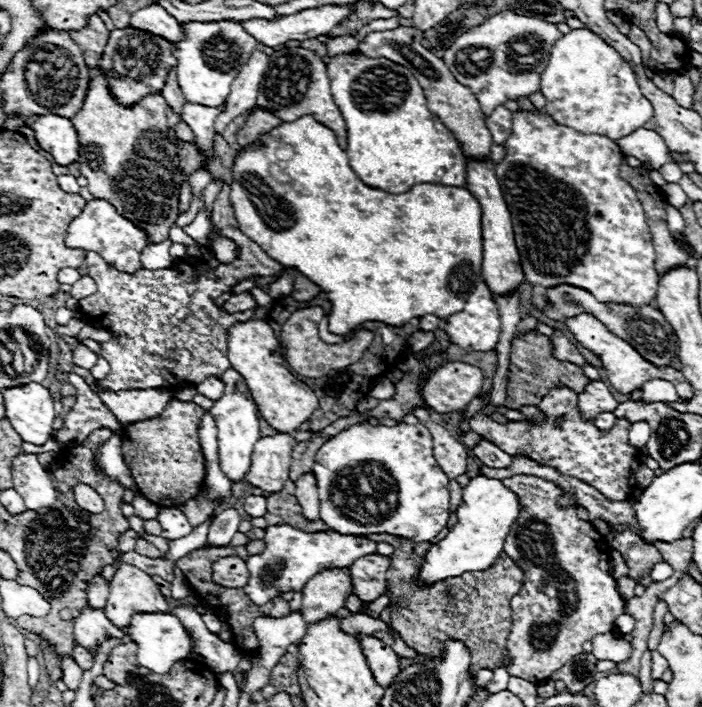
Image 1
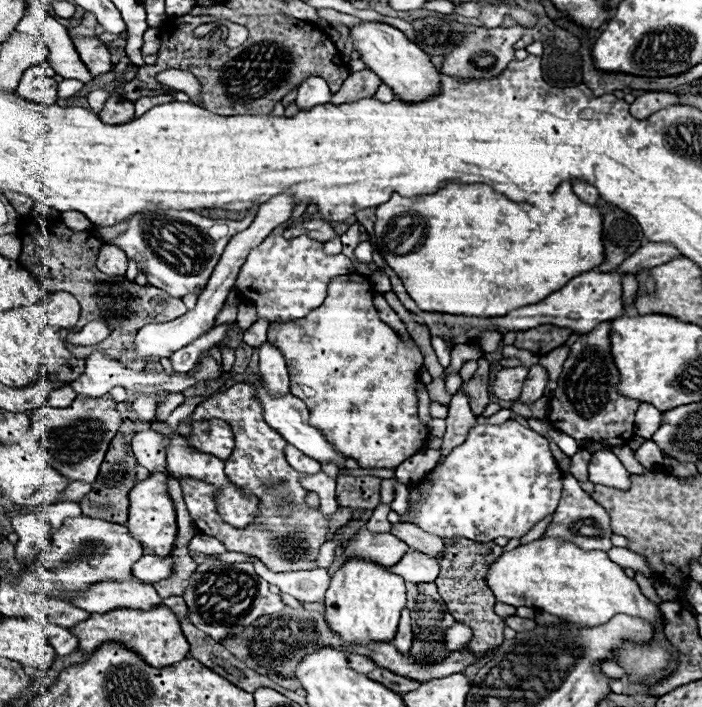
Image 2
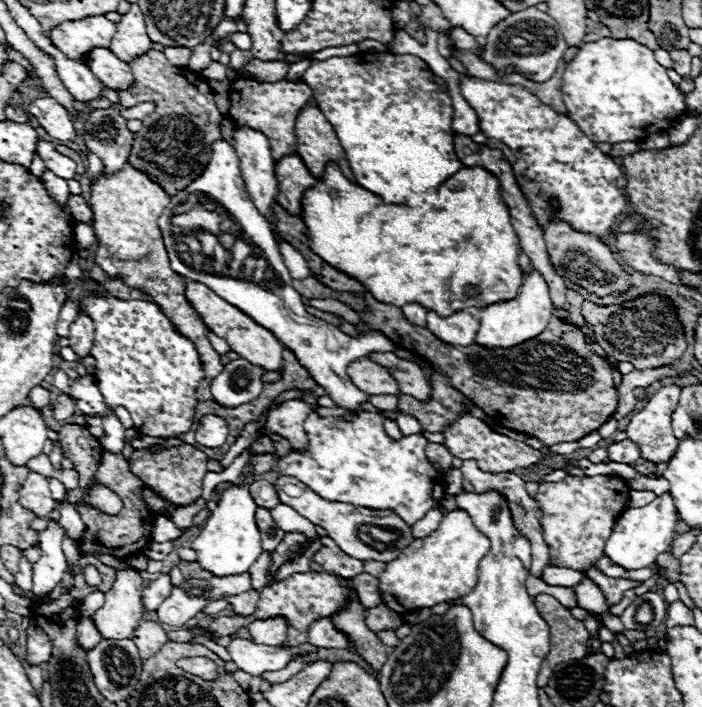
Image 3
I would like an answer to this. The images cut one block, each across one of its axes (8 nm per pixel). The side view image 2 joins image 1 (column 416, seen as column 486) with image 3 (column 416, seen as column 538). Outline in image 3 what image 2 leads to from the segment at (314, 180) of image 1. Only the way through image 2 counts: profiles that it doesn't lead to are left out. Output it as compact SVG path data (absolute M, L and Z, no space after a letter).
M330 162L326 164L324 178L304 194L302 220L310 234L312 250L330 266L356 280L362 280L376 300L398 308L416 300L418 304L424 304L424 308L440 312L440 316L452 316L452 312L458 312L460 308L486 308L492 302L512 300L522 286L522 270L518 264L522 248L518 246L518 236L510 222L508 206L498 190L498 178L488 170L474 166L462 168L456 172L456 176L450 176L439 186L436 191L438 202L434 202L434 205L427 203L425 197L425 207L386 204L380 196L350 184L340 168Z

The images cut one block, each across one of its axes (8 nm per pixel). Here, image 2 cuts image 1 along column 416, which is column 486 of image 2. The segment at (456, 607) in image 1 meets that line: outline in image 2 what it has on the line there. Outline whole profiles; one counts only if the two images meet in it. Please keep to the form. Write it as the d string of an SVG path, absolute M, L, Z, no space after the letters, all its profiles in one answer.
M454 536L444 540L444 550L438 554L440 564L440 576L436 578L438 592L442 600L448 606L448 612L454 616L456 622L466 624L472 628L472 640L464 646L464 650L470 650L474 654L486 654L488 650L500 646L504 642L502 630L504 630L504 618L500 618L494 612L496 598L492 590L486 586L486 568L490 568L492 562L498 560L502 554L502 548L494 542L488 542L486 546L472 546L472 540L464 536Z

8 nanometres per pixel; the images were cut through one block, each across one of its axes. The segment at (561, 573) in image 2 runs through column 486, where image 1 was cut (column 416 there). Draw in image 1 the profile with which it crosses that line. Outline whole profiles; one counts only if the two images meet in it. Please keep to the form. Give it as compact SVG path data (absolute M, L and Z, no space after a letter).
M476 476L462 490L462 502L456 510L458 522L448 530L446 538L434 544L426 556L424 564L418 570L416 582L420 586L432 586L440 580L460 576L464 572L476 572L490 568L502 552L504 540L510 532L510 526L518 518L520 504L516 494L512 494L500 480Z

